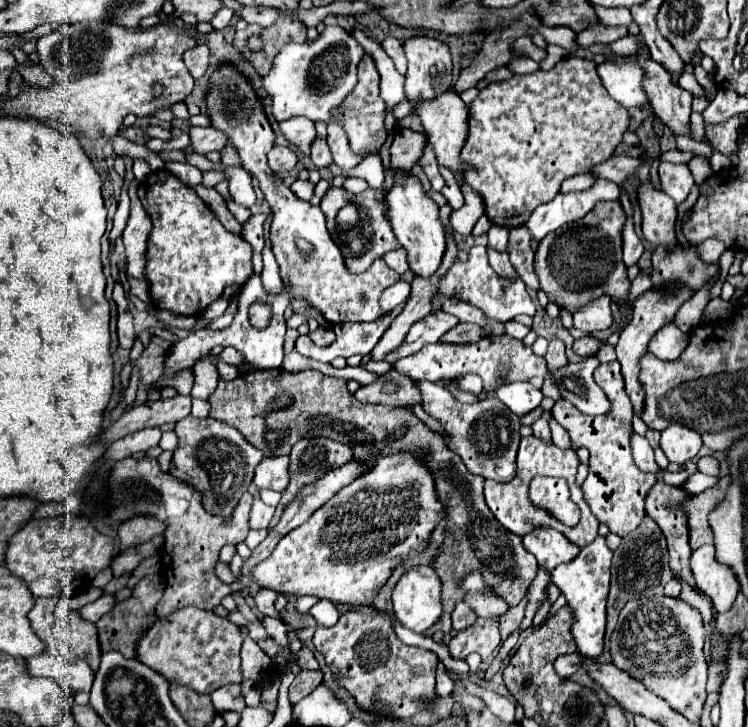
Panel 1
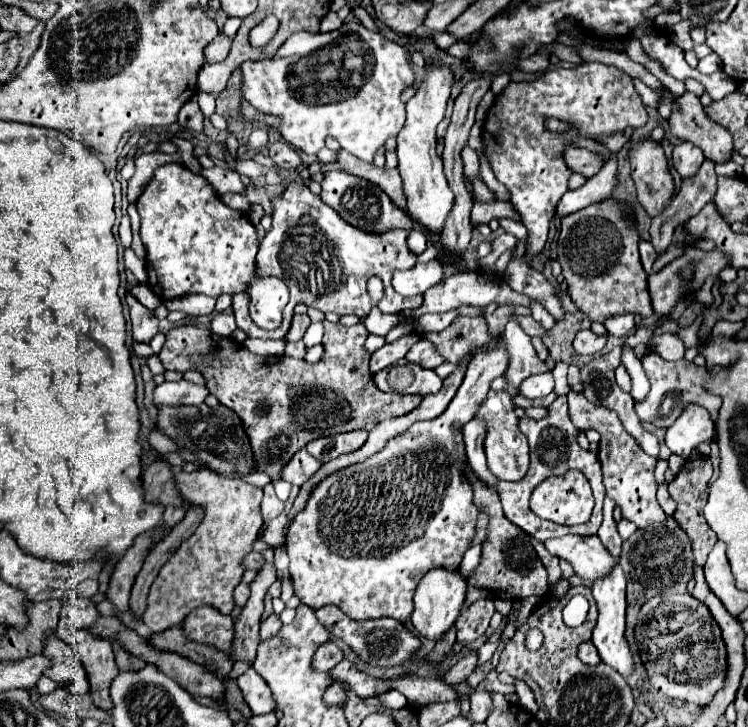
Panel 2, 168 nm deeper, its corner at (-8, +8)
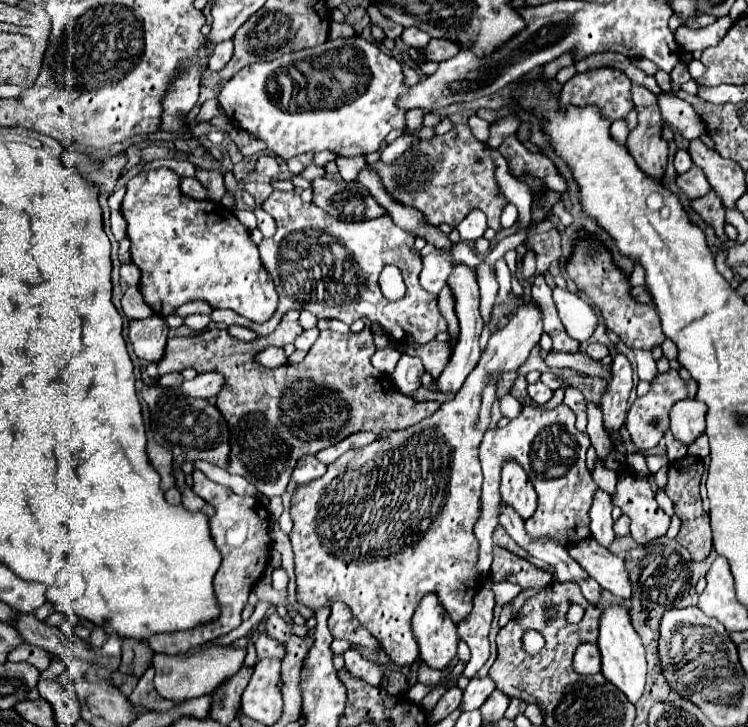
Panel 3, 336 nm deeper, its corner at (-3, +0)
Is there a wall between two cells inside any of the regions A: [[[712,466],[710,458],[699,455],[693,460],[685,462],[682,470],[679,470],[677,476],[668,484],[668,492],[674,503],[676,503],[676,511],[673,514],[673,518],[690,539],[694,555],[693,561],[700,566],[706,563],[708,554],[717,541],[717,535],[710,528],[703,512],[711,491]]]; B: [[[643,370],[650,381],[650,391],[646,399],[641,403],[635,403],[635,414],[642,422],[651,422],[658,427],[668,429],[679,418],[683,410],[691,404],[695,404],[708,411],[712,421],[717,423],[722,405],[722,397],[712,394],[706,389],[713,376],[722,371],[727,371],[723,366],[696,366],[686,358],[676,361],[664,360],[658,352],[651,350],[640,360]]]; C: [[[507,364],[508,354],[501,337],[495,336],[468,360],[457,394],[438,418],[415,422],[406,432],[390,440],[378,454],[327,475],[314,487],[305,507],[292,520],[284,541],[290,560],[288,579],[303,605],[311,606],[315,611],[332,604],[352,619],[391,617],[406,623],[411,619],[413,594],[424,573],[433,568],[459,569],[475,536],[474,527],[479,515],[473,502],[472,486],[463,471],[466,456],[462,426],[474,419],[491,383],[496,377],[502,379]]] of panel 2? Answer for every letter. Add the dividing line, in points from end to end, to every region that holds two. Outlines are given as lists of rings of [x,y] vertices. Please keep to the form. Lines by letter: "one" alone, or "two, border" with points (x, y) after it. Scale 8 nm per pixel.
A: one
B: one
C: one

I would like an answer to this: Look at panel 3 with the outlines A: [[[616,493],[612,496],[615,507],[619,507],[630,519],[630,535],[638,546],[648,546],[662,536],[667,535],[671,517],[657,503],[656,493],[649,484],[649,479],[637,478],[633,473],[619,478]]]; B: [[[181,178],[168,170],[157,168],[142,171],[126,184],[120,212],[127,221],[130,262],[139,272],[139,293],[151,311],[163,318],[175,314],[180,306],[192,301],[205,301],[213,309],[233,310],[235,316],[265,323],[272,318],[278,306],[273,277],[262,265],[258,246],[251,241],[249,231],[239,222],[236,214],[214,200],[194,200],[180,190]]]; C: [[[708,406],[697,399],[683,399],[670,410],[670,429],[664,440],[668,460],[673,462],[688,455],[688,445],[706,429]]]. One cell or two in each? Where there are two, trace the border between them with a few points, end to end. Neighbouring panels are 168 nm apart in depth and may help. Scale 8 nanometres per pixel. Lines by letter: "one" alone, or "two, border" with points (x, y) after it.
A: one
B: one
C: two, border (670, 429), (671, 433), (678, 440), (687, 445)

